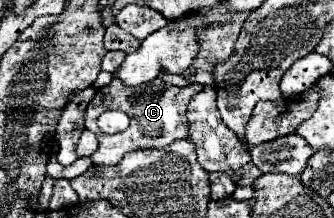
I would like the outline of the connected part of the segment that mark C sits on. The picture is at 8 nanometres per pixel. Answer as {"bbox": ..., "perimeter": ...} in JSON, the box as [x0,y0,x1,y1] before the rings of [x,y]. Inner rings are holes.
{"bbox":[84,77,202,165],"perimeter":[[[156,77],[154,81],[142,85],[142,87],[126,87],[122,83],[118,83],[118,79],[112,79],[110,85],[102,87],[96,91],[94,99],[88,103],[86,113],[84,113],[84,127],[90,129],[98,141],[100,147],[98,151],[92,155],[92,161],[96,165],[118,165],[120,159],[136,149],[150,149],[150,147],[166,147],[178,139],[186,139],[188,137],[188,119],[186,119],[186,109],[190,99],[202,91],[202,85],[188,85],[188,87],[174,87],[164,83],[160,77]],[[108,109],[118,109],[124,111],[132,123],[128,131],[116,133],[116,135],[106,135],[98,129],[96,119],[108,111]]]}

